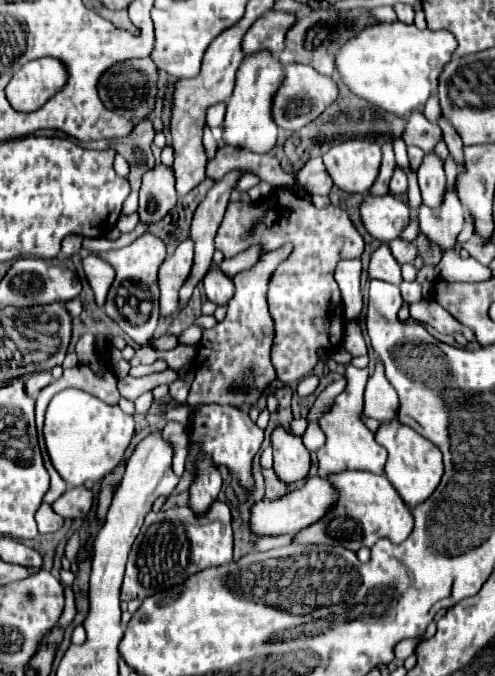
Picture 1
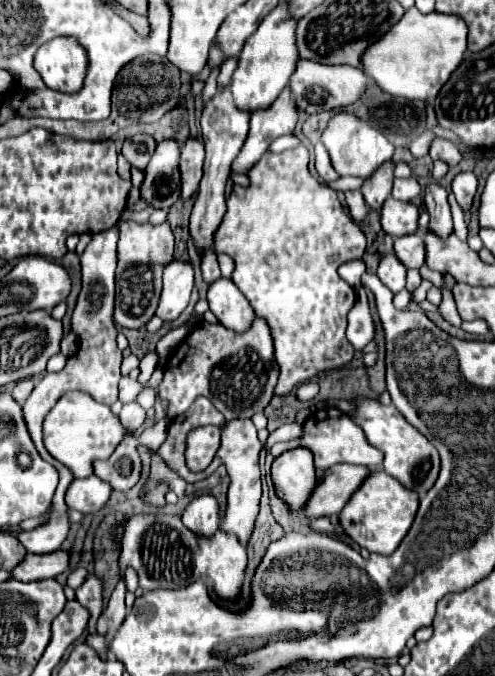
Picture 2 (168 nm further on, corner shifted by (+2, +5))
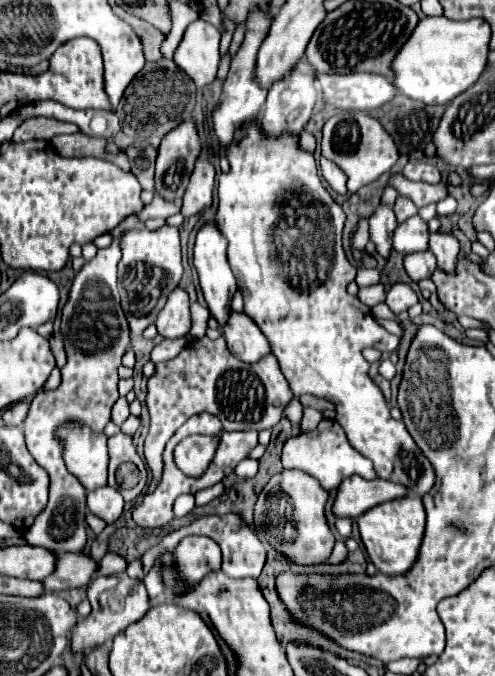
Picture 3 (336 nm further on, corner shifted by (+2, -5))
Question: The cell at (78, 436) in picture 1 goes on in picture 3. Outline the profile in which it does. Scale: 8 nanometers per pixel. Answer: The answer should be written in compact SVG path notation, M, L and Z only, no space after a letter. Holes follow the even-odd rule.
M63 426L59 432L65 448L65 464L71 474L87 488L101 488L107 484L107 436L91 432L85 426Z

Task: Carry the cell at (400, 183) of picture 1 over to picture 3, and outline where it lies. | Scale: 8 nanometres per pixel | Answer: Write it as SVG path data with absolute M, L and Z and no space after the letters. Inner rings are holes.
M399 196L397 198L397 202L395 202L395 216L397 216L397 222L405 222L407 218L411 218L411 216L415 216L419 210L417 210L417 206L409 200L409 198L403 198L403 196Z

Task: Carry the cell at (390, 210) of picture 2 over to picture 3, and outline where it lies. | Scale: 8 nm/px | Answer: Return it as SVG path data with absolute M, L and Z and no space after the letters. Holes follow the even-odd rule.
M413 216L397 226L393 236L393 248L401 254L429 250L429 226L419 216Z

